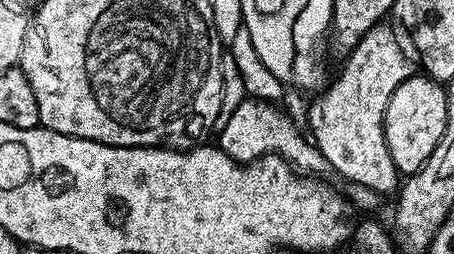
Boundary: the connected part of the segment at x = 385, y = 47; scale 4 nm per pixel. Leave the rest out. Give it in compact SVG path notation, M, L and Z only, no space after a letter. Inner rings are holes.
M389 23L376 25L345 57L346 65L338 77L329 81L328 87L321 94L313 97L314 105L310 108L310 132L312 143L328 158L331 169L343 176L343 181L360 186L368 186L383 194L397 189L400 184L400 173L392 162L392 154L386 141L386 107L400 82L415 75L416 64L410 61L411 53L402 49L398 36L389 28Z

